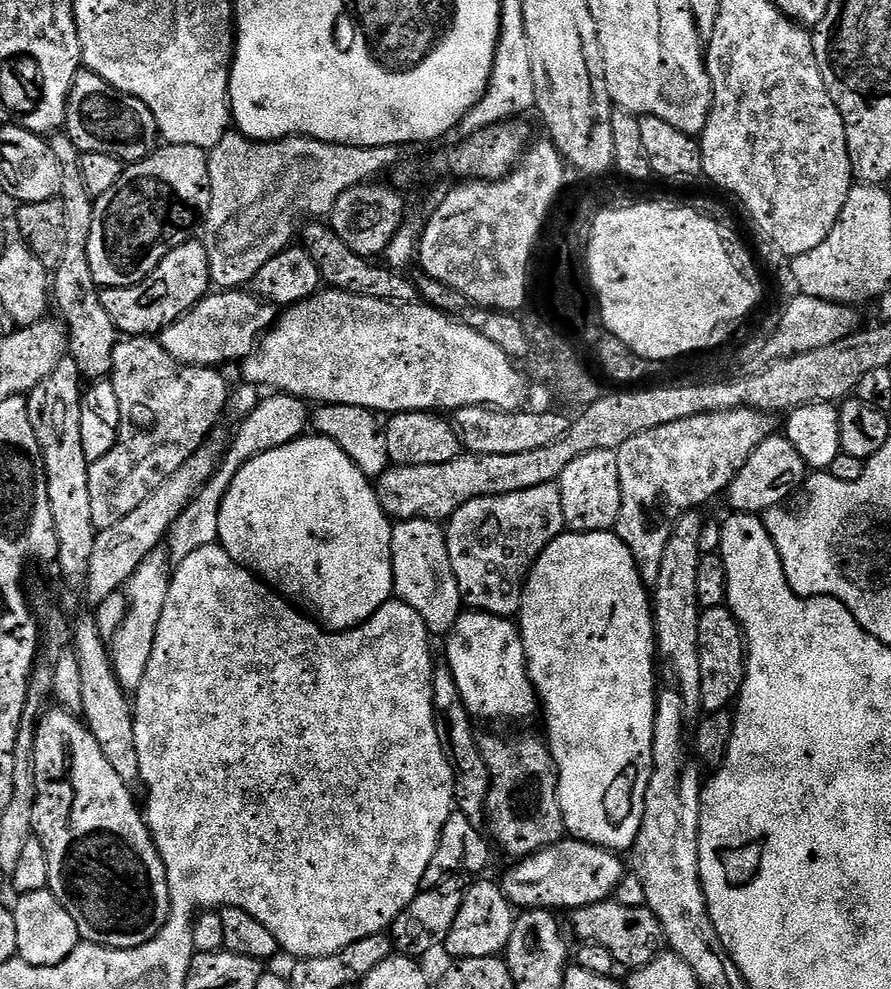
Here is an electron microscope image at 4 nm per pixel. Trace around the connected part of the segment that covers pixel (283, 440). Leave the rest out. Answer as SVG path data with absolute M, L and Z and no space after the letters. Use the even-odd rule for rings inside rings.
M287 393L269 396L272 397L261 399L259 406L249 416L243 417L241 424L244 425L237 430L236 438L227 447L220 468L212 475L207 486L188 504L184 513L172 523L172 531L166 537L166 544L173 561L179 562L190 558L194 550L219 541L218 516L222 514L222 502L226 498L226 492L230 490L230 482L234 482L238 470L242 470L246 461L253 460L260 452L288 445L290 441L299 439L307 431L309 407L305 401Z

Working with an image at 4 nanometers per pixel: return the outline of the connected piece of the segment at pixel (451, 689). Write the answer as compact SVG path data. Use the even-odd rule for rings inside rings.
M442 664L433 669L432 689L434 690L437 723L441 725L443 736L443 752L446 754L446 760L450 763L452 772L456 774L458 811L466 814L466 818L470 818L472 824L483 825L486 820L488 791L492 786L492 779L485 760L481 756L477 733L474 734L472 728L473 719L466 710L461 695L458 694L458 686L447 665Z

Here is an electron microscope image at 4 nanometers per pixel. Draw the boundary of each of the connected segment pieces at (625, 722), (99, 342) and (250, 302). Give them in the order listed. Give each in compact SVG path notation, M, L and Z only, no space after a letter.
M565 531L536 559L528 580L524 584L524 593L518 613L520 637L528 659L528 677L536 688L536 695L542 705L542 716L548 719L546 743L552 749L556 769L560 771L560 805L564 815L564 826L569 837L585 840L588 844L597 844L609 850L631 849L642 830L646 790L650 786L652 767L654 766L654 720L656 718L656 662L658 663L656 619L653 616L653 597L649 585L640 577L634 554L617 536L615 531L574 532Z
M56 134L50 140L54 154L62 166L64 175L64 191L62 199L66 206L66 255L62 262L54 269L54 279L50 284L50 292L54 297L54 304L60 307L63 323L70 333L70 356L78 362L78 370L81 377L88 382L99 382L112 371L112 359L118 343L118 333L114 322L110 322L110 314L106 314L100 301L100 288L94 282L94 274L90 274L90 258L88 257L88 243L90 242L90 226L92 225L92 209L94 197L84 184L84 178L80 173L80 149L74 146L74 142L66 134Z
M220 290L215 294L205 296L185 316L159 333L160 344L180 364L224 366L220 364L227 360L243 361L244 357L256 350L265 332L278 319L277 309L251 291Z

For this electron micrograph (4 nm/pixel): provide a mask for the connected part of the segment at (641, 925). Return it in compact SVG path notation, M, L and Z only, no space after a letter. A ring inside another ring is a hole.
M613 898L577 908L571 916L572 924L576 927L577 941L606 946L606 950L614 954L617 965L624 967L625 964L628 970L635 970L649 964L655 956L661 955L666 944L662 926L647 906L631 908L620 905L618 900Z

